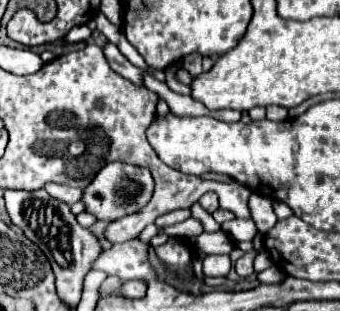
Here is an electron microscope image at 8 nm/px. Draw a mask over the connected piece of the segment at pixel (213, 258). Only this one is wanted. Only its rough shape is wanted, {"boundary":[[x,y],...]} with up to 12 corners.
{"boundary":[[207,255],[205,275],[227,277],[229,255]]}

